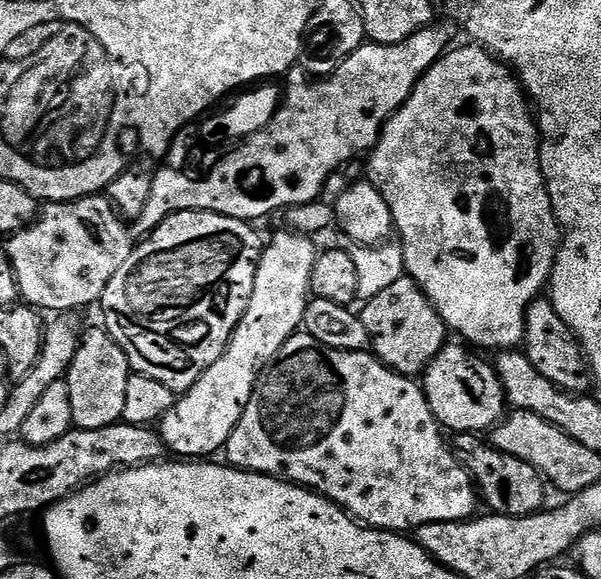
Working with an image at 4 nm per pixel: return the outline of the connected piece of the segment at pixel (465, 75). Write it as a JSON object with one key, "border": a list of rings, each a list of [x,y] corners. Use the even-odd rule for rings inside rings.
{"border":[[[456,45],[445,51],[444,56],[417,81],[411,97],[390,116],[384,124],[384,130],[380,132],[379,141],[367,156],[366,179],[376,187],[389,206],[395,234],[400,234],[398,242],[404,248],[404,270],[407,278],[416,282],[424,291],[432,302],[432,308],[438,312],[453,336],[461,335],[456,337],[473,348],[485,347],[491,353],[499,353],[521,346],[524,340],[524,314],[535,299],[541,298],[543,291],[540,290],[549,286],[552,266],[555,265],[556,253],[560,250],[562,232],[552,211],[548,186],[544,184],[544,174],[540,168],[538,123],[520,80],[495,55],[482,47],[467,46]]]}

